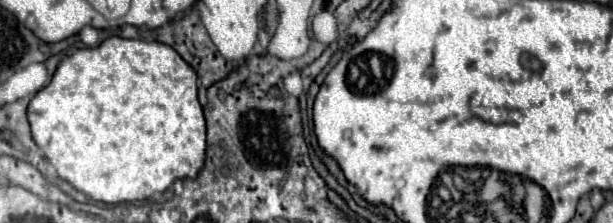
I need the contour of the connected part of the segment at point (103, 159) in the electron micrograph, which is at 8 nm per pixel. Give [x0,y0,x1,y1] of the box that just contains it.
[28,37,206,203]

